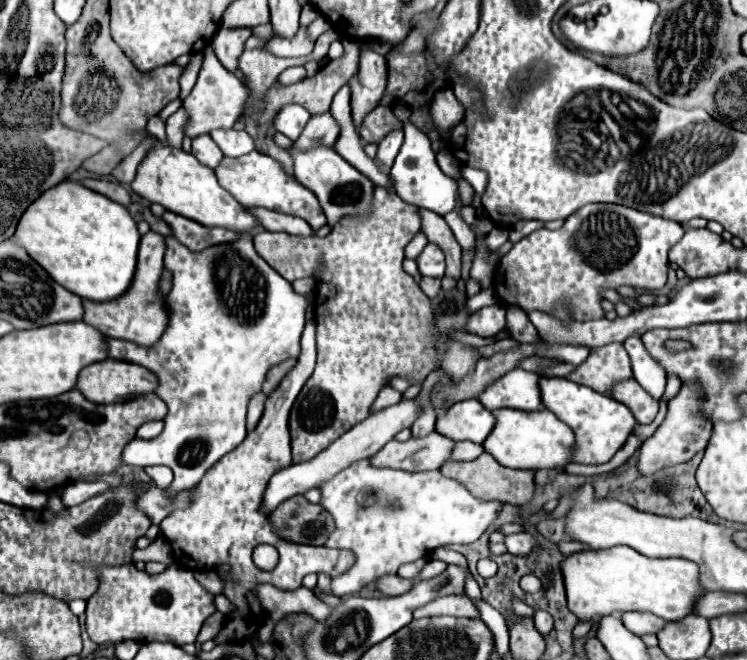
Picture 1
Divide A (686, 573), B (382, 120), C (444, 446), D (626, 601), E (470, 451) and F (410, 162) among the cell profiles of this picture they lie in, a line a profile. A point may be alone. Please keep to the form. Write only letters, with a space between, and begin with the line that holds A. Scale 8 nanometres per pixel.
A D
B
C
E
F

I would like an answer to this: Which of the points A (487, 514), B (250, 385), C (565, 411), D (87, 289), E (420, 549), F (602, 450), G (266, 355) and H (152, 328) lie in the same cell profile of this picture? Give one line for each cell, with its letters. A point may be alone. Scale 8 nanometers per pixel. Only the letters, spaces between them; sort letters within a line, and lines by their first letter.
A E
B G
C F
D
H

